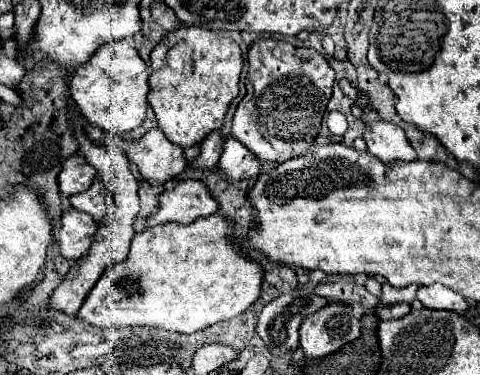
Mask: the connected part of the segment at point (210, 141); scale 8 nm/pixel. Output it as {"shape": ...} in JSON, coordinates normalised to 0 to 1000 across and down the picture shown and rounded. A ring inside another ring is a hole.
{"shape":[[[442,349],[442,360],[433,360],[417,387],[417,413],[425,424],[417,424],[417,413],[413,413],[408,429],[396,429],[392,440],[408,445],[408,451],[446,451],[463,413],[463,392],[467,392],[463,349]]]}

